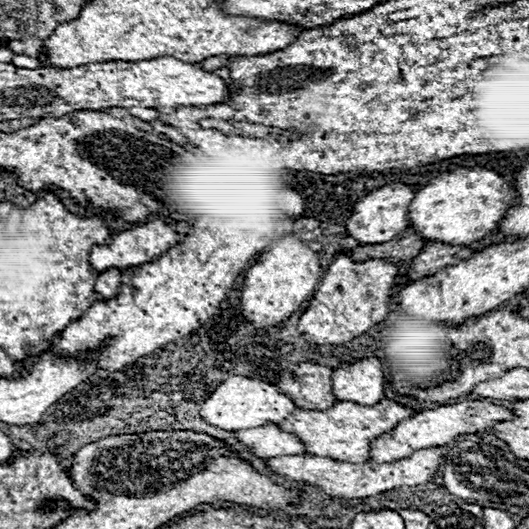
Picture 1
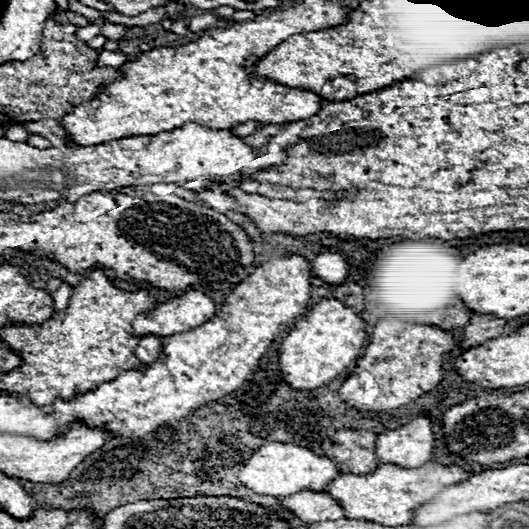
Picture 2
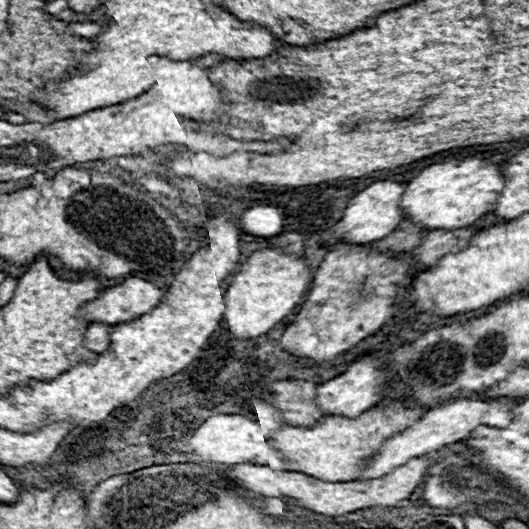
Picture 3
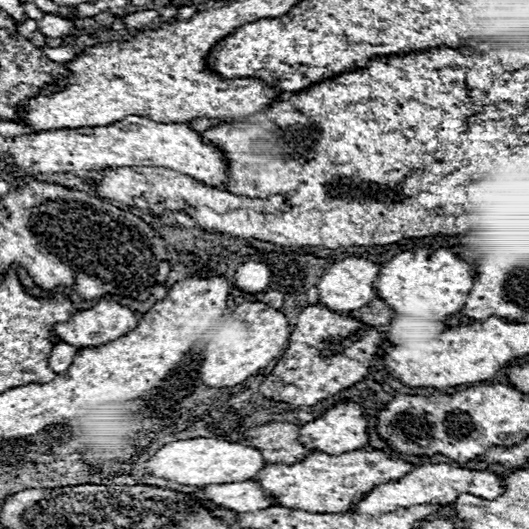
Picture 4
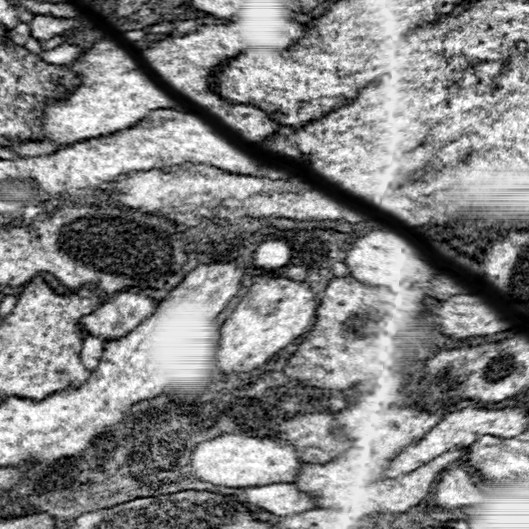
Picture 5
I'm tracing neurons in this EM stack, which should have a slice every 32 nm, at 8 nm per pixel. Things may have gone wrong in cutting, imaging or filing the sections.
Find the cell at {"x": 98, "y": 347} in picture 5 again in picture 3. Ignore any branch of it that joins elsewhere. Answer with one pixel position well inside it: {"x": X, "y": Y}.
{"x": 97, "y": 339}

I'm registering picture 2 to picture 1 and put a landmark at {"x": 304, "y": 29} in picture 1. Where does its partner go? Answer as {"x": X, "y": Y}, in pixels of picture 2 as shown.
{"x": 322, "y": 100}

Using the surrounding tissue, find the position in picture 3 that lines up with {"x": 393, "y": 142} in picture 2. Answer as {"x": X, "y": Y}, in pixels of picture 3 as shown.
{"x": 322, "y": 94}

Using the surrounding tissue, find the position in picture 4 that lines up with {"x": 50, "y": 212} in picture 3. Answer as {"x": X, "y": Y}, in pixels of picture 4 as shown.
{"x": 14, "y": 223}

